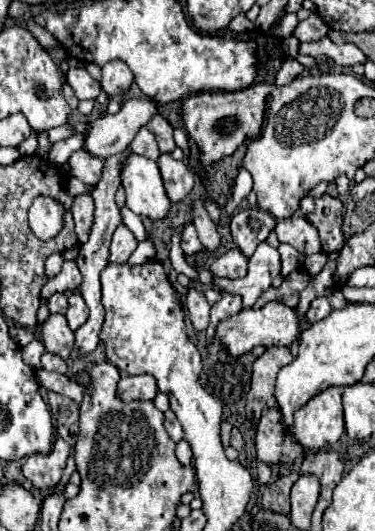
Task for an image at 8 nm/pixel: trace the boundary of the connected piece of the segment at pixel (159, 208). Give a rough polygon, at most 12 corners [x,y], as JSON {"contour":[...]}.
{"contour":[[130,155],[126,205],[152,221],[170,215],[156,161]]}

